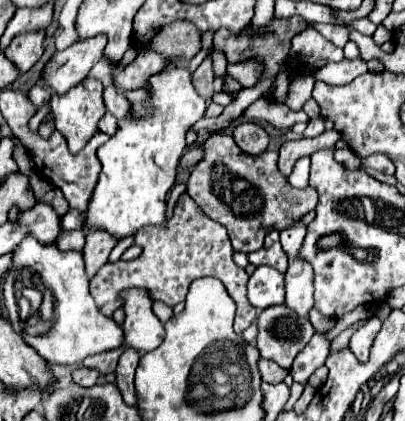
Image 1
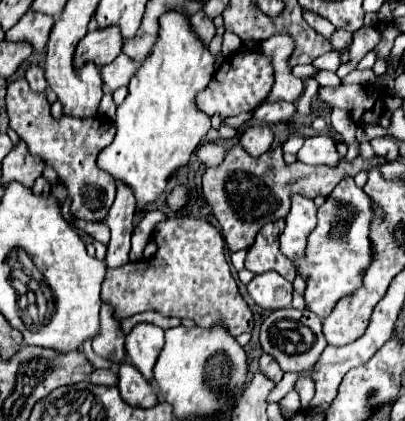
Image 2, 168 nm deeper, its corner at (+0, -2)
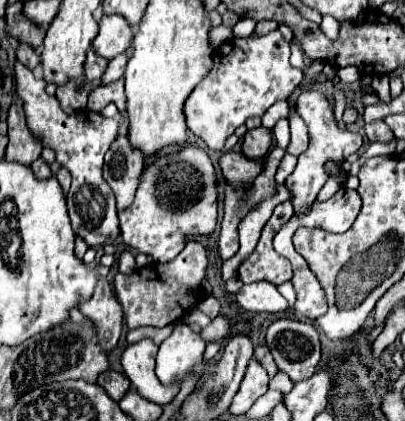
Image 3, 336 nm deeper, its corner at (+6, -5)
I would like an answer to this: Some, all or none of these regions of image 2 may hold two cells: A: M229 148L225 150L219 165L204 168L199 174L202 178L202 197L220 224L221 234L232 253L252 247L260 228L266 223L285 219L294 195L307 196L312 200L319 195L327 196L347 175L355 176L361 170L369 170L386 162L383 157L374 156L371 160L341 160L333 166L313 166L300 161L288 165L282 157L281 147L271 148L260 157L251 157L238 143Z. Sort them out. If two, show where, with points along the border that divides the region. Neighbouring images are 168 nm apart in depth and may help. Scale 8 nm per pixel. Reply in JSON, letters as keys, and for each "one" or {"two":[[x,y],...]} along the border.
{"A":"one"}

